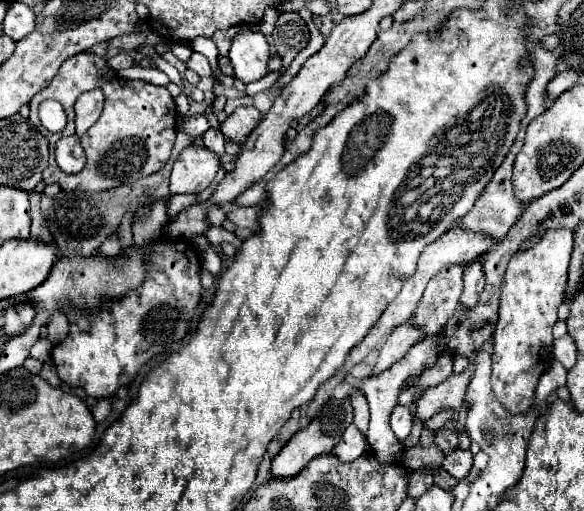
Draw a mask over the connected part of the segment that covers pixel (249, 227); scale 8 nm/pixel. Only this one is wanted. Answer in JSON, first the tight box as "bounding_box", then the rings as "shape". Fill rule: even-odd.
{"bounding_box":[227,206,261,238],"shape":[[[253,206],[253,208],[235,208],[227,214],[227,218],[235,224],[235,234],[239,238],[249,238],[251,234],[255,234],[259,230],[259,212],[261,208],[259,206]]]}

